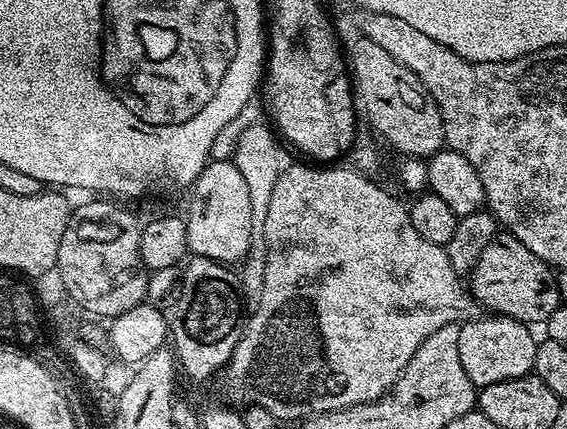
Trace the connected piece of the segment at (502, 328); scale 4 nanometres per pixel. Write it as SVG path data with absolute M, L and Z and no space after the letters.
M483 315L479 320L460 325L458 335L458 352L463 370L469 376L469 381L477 387L492 383L502 383L506 379L518 379L529 376L536 367L537 338L532 338L533 330L522 321L499 315Z

